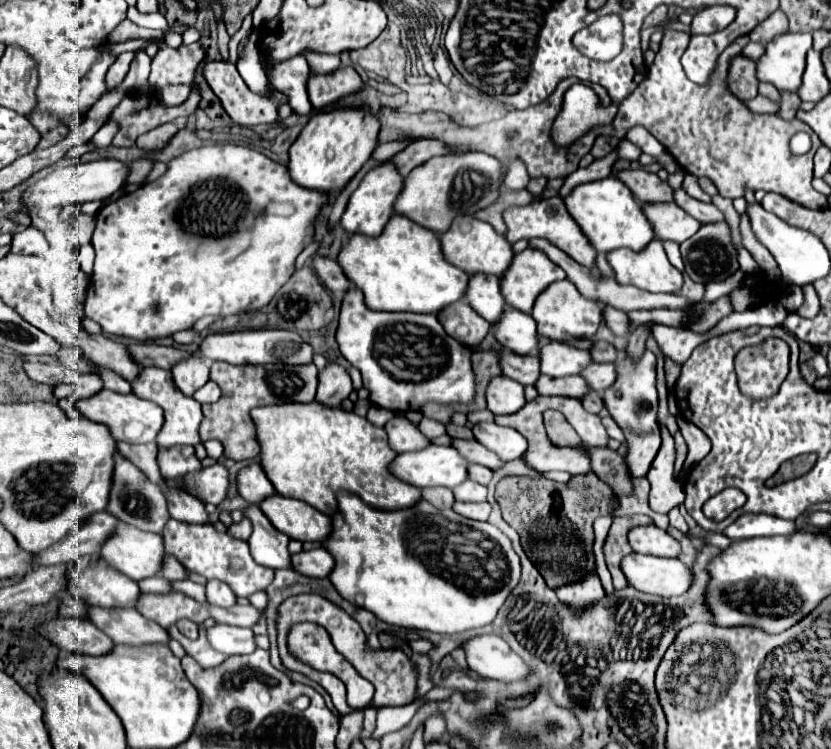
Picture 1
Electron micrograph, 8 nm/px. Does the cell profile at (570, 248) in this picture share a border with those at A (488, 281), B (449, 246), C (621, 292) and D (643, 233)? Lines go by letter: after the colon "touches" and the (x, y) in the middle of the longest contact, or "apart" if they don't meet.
A: apart
B: touches (507, 240)
C: touches (563, 251)
D: touches (578, 225)

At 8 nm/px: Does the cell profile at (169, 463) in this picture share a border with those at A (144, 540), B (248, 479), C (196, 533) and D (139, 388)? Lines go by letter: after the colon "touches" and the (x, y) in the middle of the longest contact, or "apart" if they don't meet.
A: apart
B: apart
C: apart
D: touches (175, 445)

